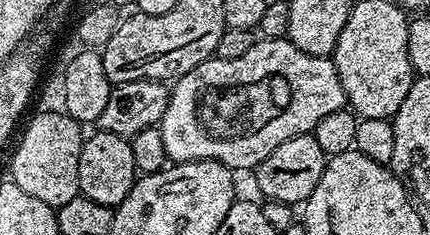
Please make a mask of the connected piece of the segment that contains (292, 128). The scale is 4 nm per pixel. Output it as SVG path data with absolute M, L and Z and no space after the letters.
M287 37L262 38L255 41L254 46L248 48L248 52L244 52L244 56L239 56L237 60L224 60L217 56L204 60L200 64L196 64L196 68L192 68L187 74L181 75L169 87L169 92L168 108L164 108L164 116L157 125L158 131L162 134L162 151L166 153L167 159L174 164L216 160L235 172L241 172L241 170L253 171L268 156L272 156L272 152L276 152L276 148L280 148L280 144L284 144L284 140L292 140L292 136L313 132L316 124L320 124L320 120L324 120L324 116L343 109L347 105L344 84L340 84L340 76L334 67L333 57L321 58L320 56L312 56L308 52L300 52L300 48L296 48L296 44L292 44Z

